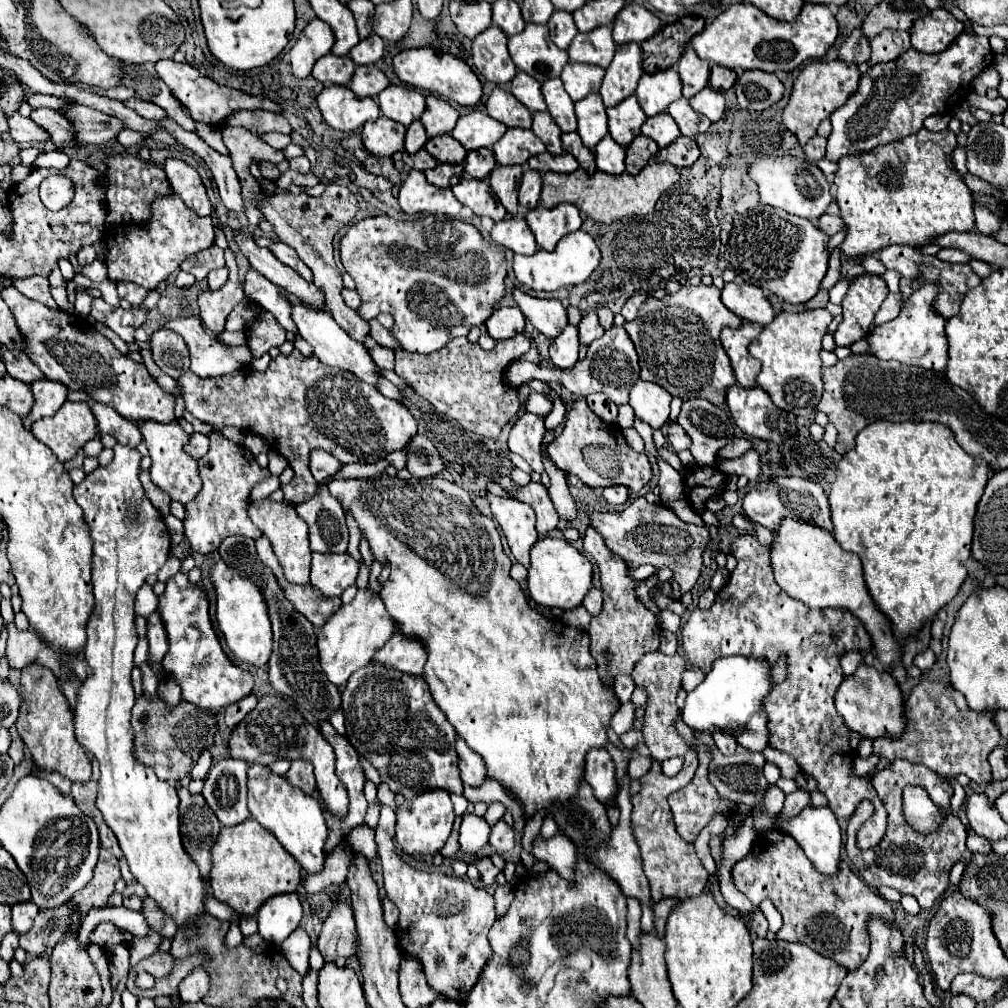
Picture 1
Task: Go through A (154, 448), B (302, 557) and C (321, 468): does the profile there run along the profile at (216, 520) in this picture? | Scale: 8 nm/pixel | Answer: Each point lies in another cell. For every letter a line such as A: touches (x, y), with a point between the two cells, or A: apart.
A: touches (201, 484)
B: touches (252, 520)
C: apart

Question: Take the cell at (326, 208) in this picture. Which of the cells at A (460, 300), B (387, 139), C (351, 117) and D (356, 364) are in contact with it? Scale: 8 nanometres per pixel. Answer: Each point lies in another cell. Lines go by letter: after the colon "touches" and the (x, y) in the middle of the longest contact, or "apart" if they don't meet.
A: touches (362, 316)
B: apart
C: apart
D: touches (343, 329)

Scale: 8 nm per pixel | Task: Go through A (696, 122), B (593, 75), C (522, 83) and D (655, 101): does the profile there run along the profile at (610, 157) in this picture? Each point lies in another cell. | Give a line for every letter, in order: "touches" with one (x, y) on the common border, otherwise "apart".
A: apart
B: apart
C: apart
D: apart

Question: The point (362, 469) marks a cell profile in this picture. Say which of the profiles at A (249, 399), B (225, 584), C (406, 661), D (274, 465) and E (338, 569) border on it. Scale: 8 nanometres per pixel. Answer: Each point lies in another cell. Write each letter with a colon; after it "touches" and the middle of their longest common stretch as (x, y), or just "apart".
A: touches (363, 462)
B: apart
C: apart
D: apart
E: apart

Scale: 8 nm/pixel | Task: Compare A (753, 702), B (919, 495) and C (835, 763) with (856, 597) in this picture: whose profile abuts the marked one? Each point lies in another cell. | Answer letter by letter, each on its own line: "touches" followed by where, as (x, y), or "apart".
A: apart
B: touches (866, 586)
C: touches (818, 608)

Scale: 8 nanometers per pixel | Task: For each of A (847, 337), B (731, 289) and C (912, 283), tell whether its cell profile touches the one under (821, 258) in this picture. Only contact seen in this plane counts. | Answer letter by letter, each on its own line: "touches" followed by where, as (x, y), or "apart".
A: apart
B: touches (756, 286)
C: apart

